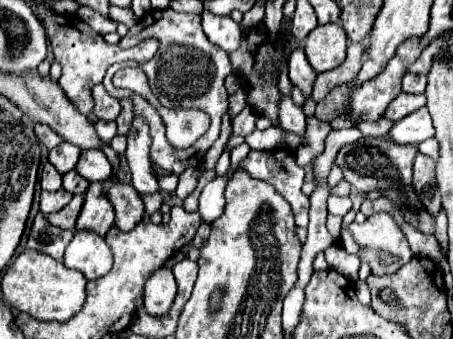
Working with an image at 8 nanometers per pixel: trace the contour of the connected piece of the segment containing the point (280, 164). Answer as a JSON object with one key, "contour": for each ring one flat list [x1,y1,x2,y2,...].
{"contour":[[250,150,248,156,244,160,240,160,240,164,228,172,228,180,232,174,236,174,238,170,248,172,252,178,256,180,264,180,268,184,272,184,276,188,276,192,280,192,280,196,284,200,288,200,288,204,292,206,294,218,296,218,296,226,306,226,308,224,308,208,310,208,310,200,308,196,302,192,302,182,304,182,304,168,300,168,294,160,294,154,290,150]]}

